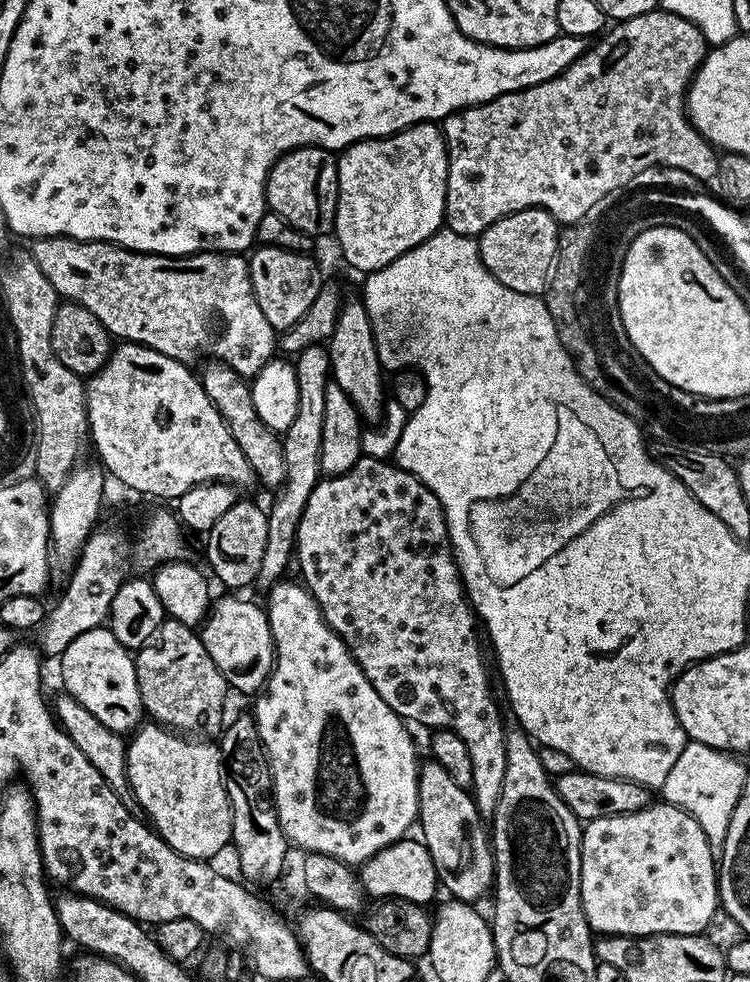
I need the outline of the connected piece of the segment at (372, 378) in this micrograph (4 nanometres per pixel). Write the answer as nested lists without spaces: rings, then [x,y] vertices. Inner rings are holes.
[[[349,299],[341,307],[338,323],[334,326],[332,336],[326,341],[328,356],[332,359],[331,379],[354,402],[356,413],[361,421],[376,422],[384,415],[386,403],[386,376],[383,376],[382,365],[376,353],[376,343],[372,333],[372,323],[368,320],[368,312],[364,309],[363,299]]]

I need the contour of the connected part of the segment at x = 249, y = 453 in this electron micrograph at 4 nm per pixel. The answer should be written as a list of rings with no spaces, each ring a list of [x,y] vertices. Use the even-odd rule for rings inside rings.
[[[208,362],[204,373],[199,373],[200,385],[206,390],[206,398],[214,402],[214,410],[226,422],[234,442],[238,442],[238,450],[250,462],[252,475],[257,481],[261,480],[266,487],[276,490],[283,485],[286,474],[286,462],[282,462],[280,449],[281,437],[264,424],[254,406],[254,398],[249,381],[239,376],[233,368],[219,362]]]

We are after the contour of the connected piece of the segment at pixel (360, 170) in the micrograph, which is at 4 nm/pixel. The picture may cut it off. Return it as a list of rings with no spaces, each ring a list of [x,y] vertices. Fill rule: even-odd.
[[[439,123],[412,124],[392,136],[358,140],[339,153],[336,169],[340,189],[334,237],[340,243],[340,252],[345,262],[357,268],[360,274],[384,268],[410,249],[417,248],[426,238],[440,231],[444,224],[448,147]]]

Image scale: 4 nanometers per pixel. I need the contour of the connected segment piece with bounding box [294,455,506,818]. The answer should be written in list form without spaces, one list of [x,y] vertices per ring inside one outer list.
[[[361,455],[349,472],[324,476],[314,486],[306,501],[306,510],[302,510],[302,522],[298,522],[294,556],[298,564],[300,560],[303,583],[324,611],[324,621],[343,638],[348,653],[358,662],[374,690],[378,690],[382,702],[386,702],[386,706],[390,706],[390,710],[397,712],[405,722],[413,725],[425,724],[428,730],[448,729],[464,740],[473,767],[473,782],[470,787],[472,801],[476,803],[481,816],[490,818],[498,806],[498,798],[502,798],[502,778],[506,778],[506,720],[500,717],[500,708],[492,701],[492,684],[488,681],[488,668],[484,665],[484,652],[480,649],[480,636],[476,633],[478,617],[465,593],[452,541],[448,539],[448,523],[438,498],[417,476],[396,467],[395,463]]]

